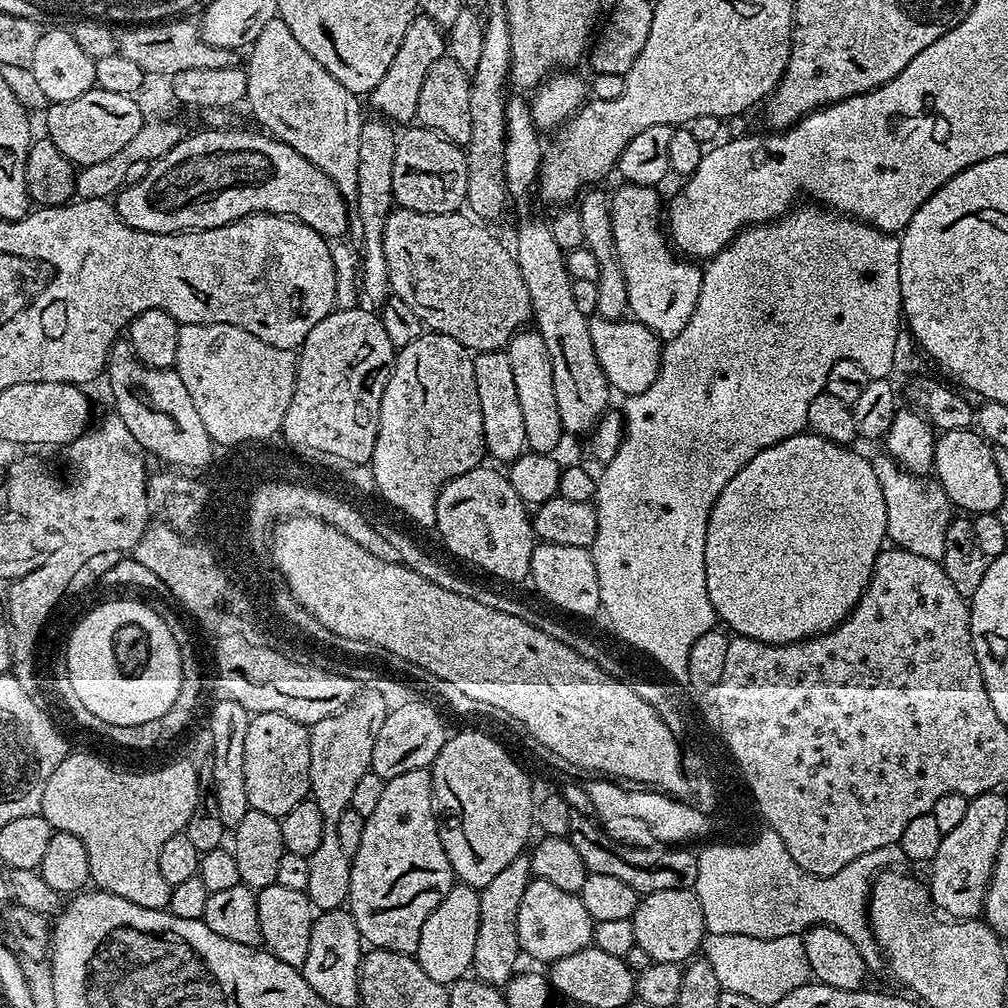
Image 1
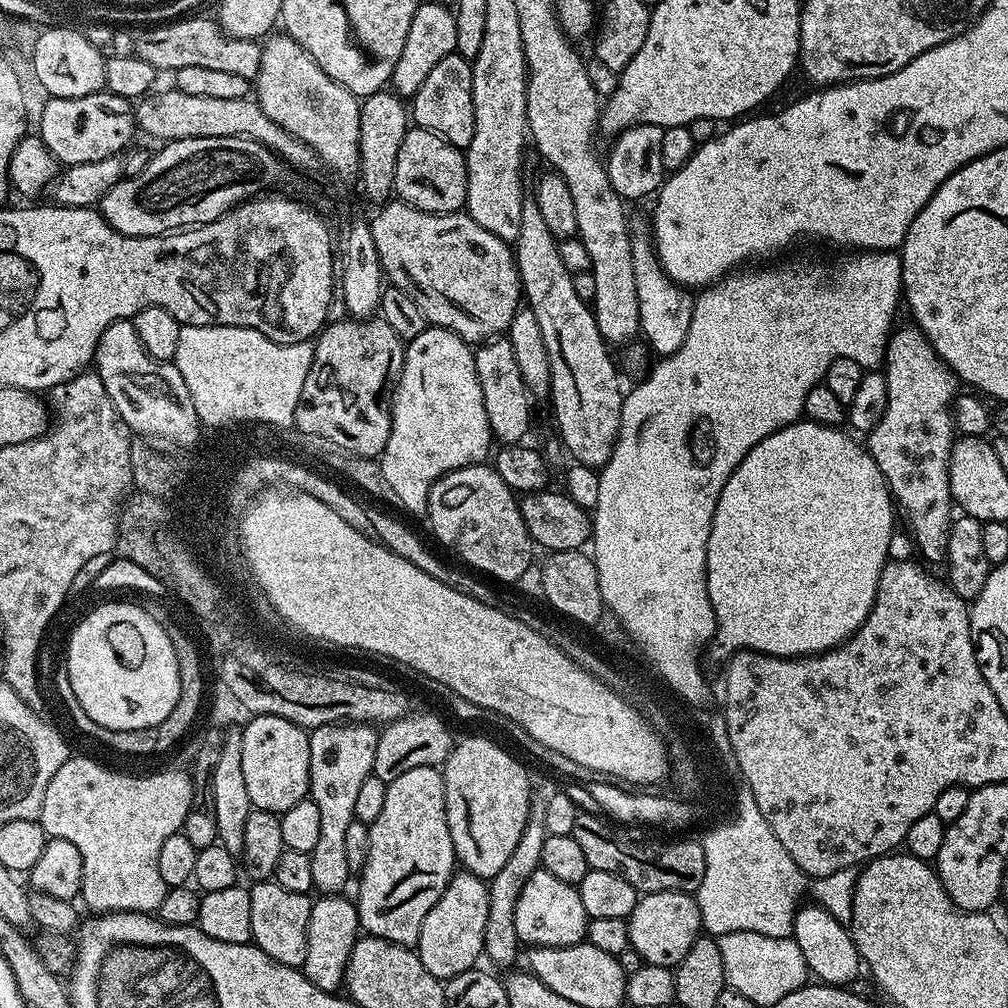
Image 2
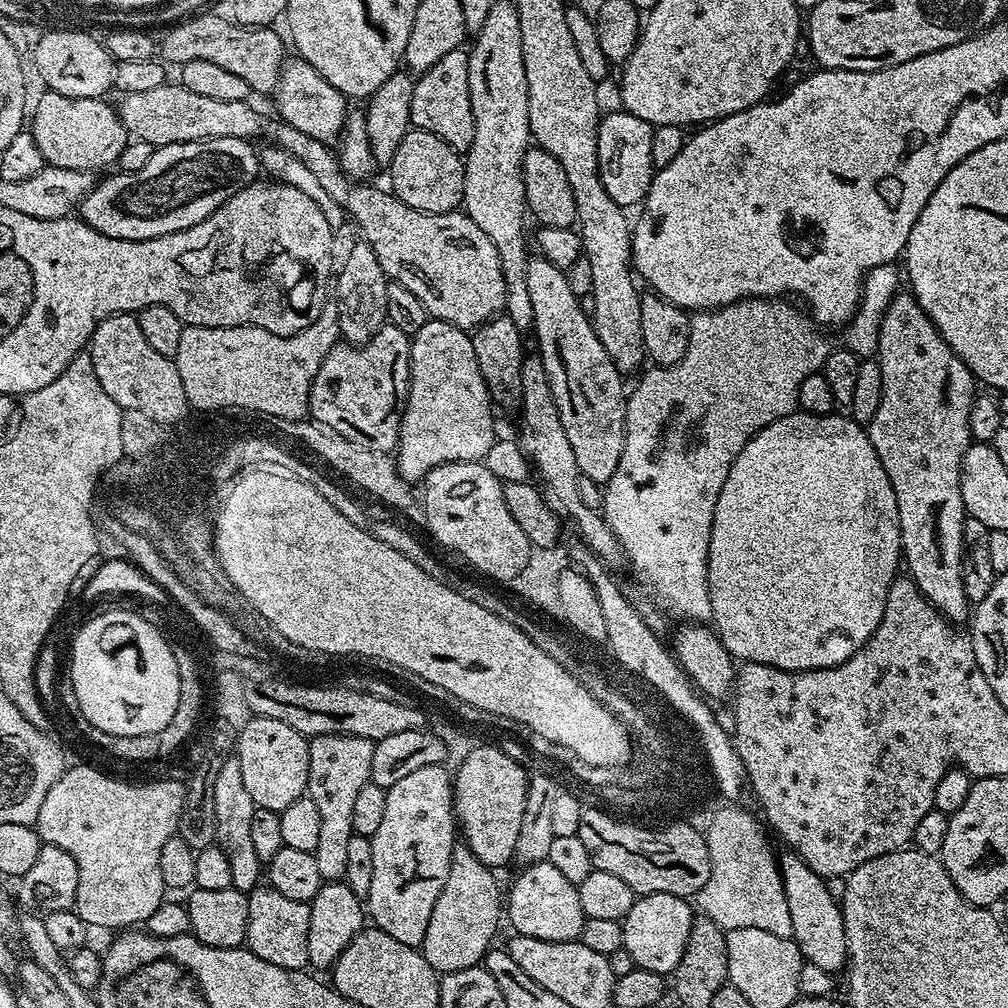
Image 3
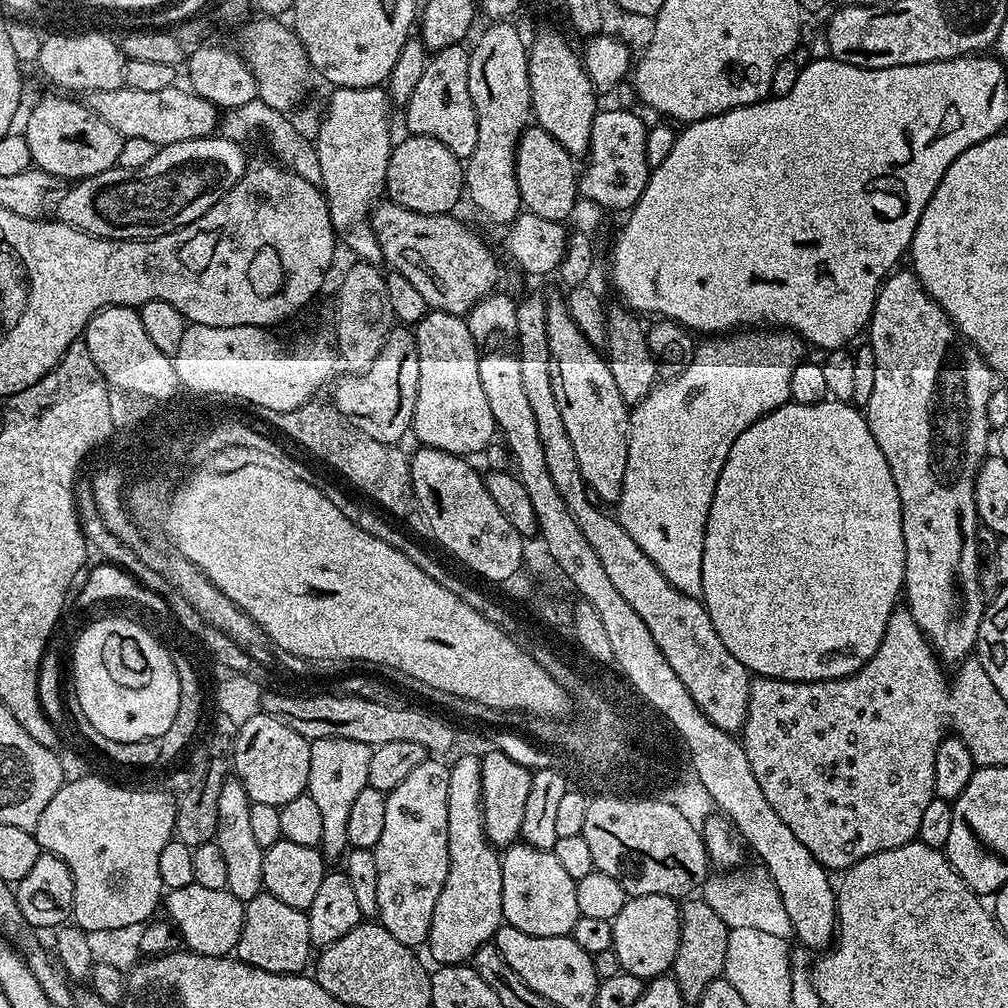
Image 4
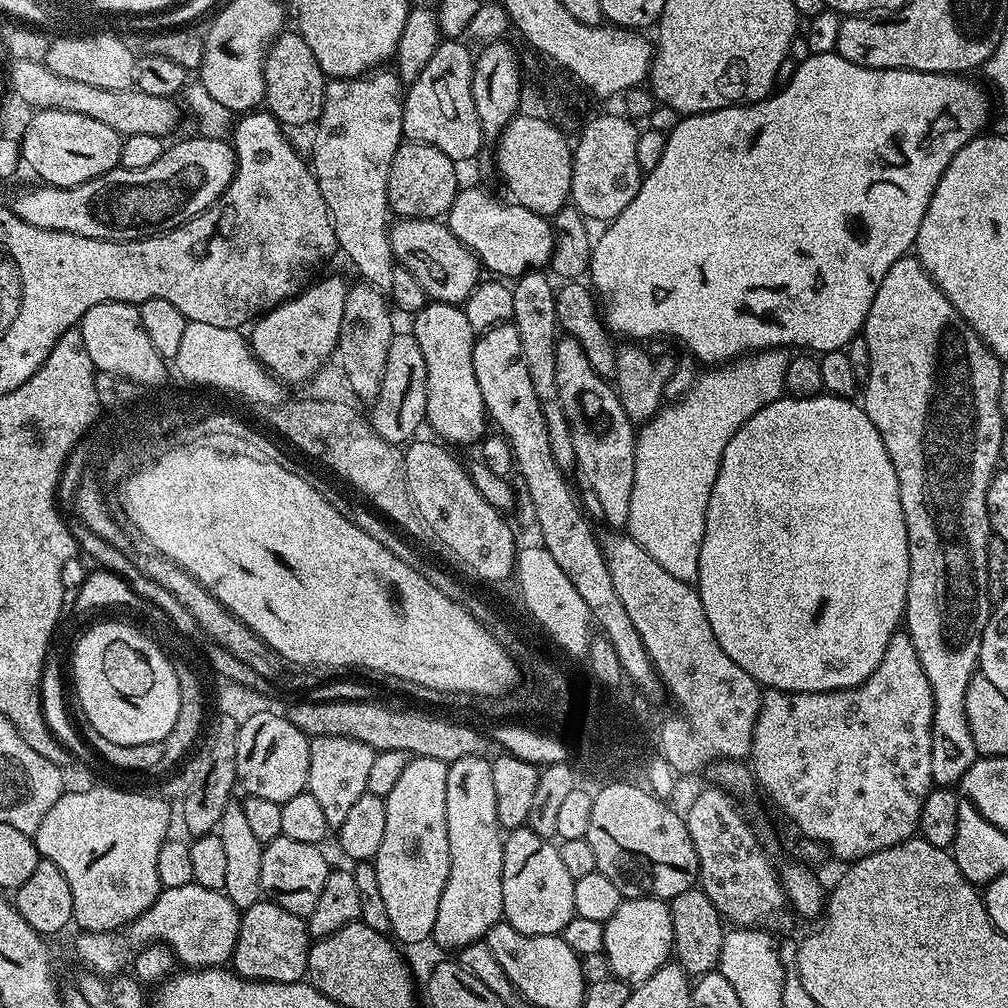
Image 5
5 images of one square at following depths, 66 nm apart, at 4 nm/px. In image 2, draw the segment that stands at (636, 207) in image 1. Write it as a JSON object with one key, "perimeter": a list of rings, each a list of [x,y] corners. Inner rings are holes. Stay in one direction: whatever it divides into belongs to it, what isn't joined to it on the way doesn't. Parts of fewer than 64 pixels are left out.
{"perimeter":[[[647,235],[631,237],[634,281],[637,286],[638,314],[642,338],[657,353],[657,357],[672,356],[686,342],[686,330],[690,330],[694,296],[689,289],[675,284],[664,273],[664,268],[656,259],[653,241]]]}

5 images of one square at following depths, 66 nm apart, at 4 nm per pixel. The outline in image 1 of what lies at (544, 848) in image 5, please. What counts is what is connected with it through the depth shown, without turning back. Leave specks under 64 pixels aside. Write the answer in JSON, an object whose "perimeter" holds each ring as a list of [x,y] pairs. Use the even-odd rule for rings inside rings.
{"perimeter":[[[533,878],[526,886],[526,894],[522,894],[522,902],[518,906],[518,942],[521,953],[525,957],[533,956],[534,959],[545,962],[578,954],[592,944],[593,923],[592,915],[586,910],[586,906],[582,906],[577,893],[558,890],[558,886],[550,886],[550,882]]]}

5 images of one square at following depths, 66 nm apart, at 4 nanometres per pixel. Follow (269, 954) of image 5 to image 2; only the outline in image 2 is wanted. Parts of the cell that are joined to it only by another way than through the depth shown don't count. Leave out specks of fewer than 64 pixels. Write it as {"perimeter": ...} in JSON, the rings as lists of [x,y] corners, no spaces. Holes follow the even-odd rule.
{"perimeter":[[[260,878],[253,884],[256,885],[248,888],[251,943],[261,948],[266,954],[270,954],[274,962],[282,962],[282,966],[303,969],[306,962],[313,897],[306,892],[294,894],[294,890],[286,890],[286,886],[276,883],[272,878]]]}

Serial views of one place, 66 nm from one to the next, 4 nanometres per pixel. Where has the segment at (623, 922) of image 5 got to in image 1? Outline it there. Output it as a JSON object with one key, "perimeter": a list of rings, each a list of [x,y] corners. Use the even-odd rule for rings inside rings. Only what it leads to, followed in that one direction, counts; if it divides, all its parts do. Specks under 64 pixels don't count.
{"perimeter":[[[690,888],[647,893],[636,907],[631,921],[634,926],[636,947],[646,950],[646,954],[650,954],[654,962],[683,965],[701,951],[706,935],[702,906],[695,891]]]}

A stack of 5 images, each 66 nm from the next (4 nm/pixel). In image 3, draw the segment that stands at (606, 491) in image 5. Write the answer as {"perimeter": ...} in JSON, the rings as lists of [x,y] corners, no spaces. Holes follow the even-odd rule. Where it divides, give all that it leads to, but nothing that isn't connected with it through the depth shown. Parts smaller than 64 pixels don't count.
{"perimeter":[[[545,258],[537,259],[529,259],[526,270],[526,290],[530,290],[530,303],[534,306],[531,331],[536,332],[536,344],[540,347],[538,355],[548,375],[550,390],[554,390],[554,402],[558,402],[558,414],[562,417],[566,439],[574,450],[574,459],[578,461],[578,470],[581,476],[603,486],[610,478],[614,478],[614,470],[618,470],[618,462],[624,449],[628,405],[625,377],[617,370],[605,347],[599,342],[589,313],[583,310],[581,297],[570,290],[567,271],[554,266]]]}

